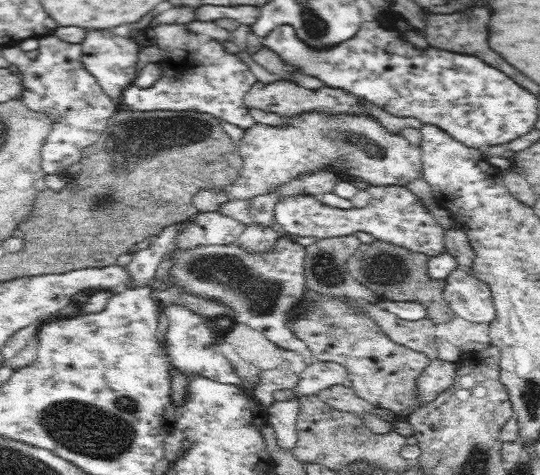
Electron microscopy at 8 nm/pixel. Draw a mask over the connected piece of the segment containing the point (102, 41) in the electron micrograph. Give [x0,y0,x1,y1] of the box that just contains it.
[83,31,139,103]

